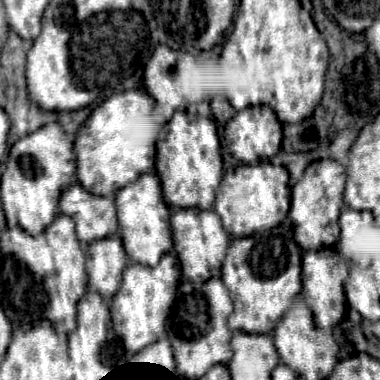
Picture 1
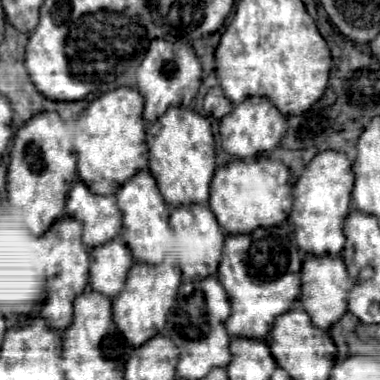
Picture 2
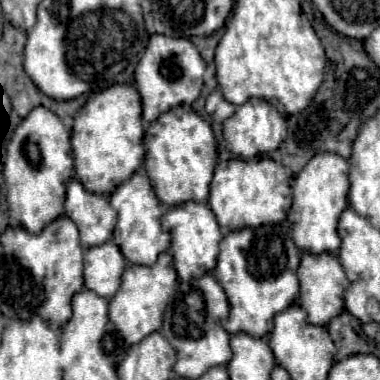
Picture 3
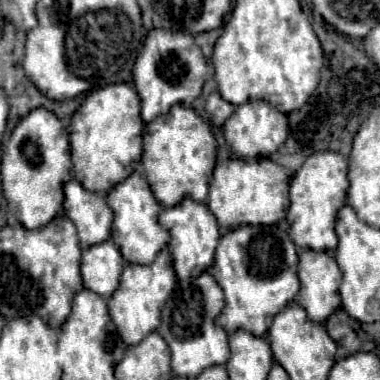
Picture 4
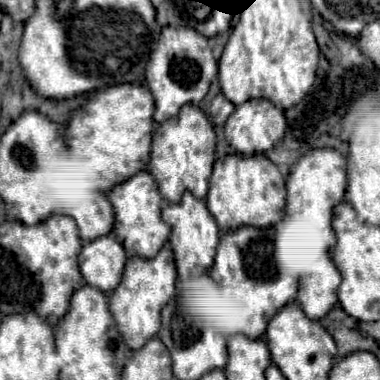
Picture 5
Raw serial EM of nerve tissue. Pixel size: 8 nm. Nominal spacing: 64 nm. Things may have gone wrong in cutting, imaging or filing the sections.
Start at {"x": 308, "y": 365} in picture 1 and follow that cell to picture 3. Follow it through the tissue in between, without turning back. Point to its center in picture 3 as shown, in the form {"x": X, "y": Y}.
{"x": 304, "y": 349}

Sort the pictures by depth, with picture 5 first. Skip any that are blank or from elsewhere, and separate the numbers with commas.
5, 4, 3, 2, 1

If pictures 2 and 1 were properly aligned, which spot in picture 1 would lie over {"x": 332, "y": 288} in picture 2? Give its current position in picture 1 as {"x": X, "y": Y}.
{"x": 328, "y": 280}

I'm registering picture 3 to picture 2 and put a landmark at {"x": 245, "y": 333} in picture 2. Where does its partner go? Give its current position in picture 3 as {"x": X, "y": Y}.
{"x": 247, "y": 332}

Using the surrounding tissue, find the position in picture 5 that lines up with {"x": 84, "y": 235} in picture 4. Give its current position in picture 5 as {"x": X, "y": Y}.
{"x": 86, "y": 230}

